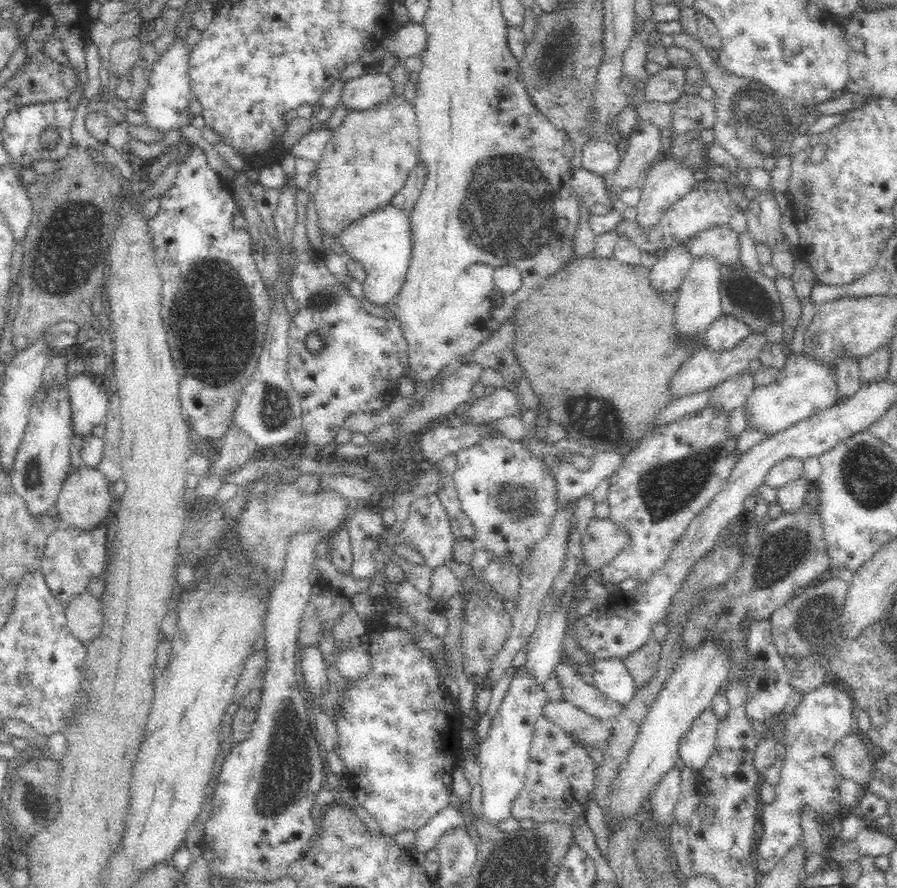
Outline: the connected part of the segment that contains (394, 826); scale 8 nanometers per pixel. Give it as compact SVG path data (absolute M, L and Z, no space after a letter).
M388 613L375 615L365 623L364 634L358 638L358 644L368 656L368 668L363 675L356 678L344 677L342 680L342 688L338 691L338 701L336 706L332 708L332 722L336 729L336 746L334 748L340 760L344 763L347 788L353 792L355 804L362 806L370 818L380 826L380 830L386 834L393 836L404 830L418 830L429 818L442 810L449 804L452 796L452 773L458 768L458 760L461 758L462 745L460 745L460 730L462 730L462 722L465 717L453 698L448 686L444 684L445 676L440 668L440 656L432 650L426 650L420 642L420 630L410 630L410 628L402 628L402 624L390 624Z

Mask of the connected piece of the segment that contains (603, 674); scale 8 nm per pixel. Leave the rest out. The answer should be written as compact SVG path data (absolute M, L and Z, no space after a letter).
M602 660L593 663L592 682L590 685L607 700L624 708L635 694L632 676L621 660Z

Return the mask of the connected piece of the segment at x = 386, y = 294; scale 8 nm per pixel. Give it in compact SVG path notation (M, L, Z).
M389 205L374 208L360 218L352 219L346 226L340 227L335 234L335 241L342 248L341 254L348 260L357 262L363 269L363 300L380 308L390 306L400 294L410 258L407 213Z

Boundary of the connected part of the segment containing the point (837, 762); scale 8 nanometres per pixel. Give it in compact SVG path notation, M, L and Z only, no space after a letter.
M856 731L844 736L832 747L829 754L833 771L842 779L850 778L858 783L863 790L873 771L874 759L868 752Z

